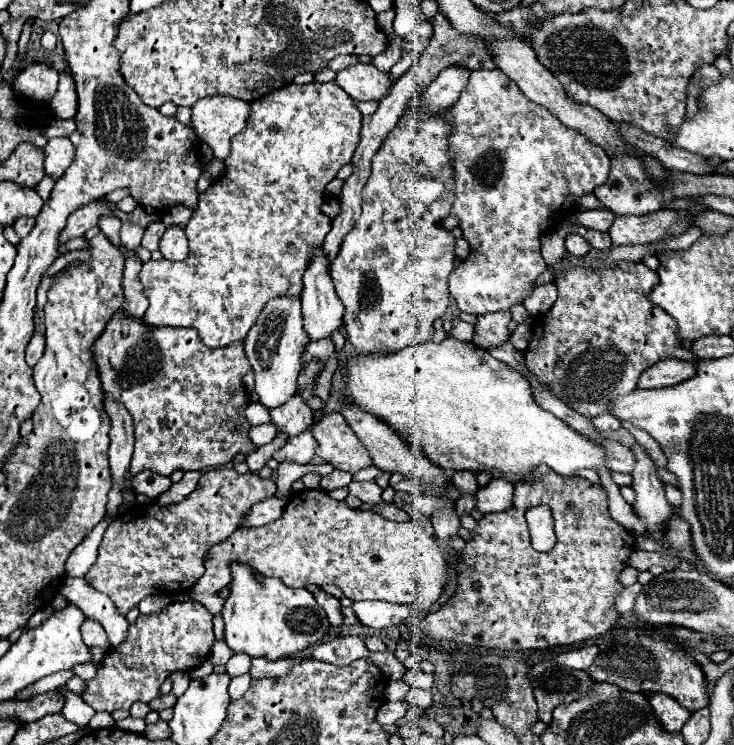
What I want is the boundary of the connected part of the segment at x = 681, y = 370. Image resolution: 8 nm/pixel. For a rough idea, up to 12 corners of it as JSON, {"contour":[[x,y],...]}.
{"contour":[[662,359],[640,375],[636,389],[672,387],[696,373],[696,363]]}

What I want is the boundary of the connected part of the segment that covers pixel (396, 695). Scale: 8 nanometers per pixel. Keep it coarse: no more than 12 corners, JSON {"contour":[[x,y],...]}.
{"contour":[[404,679],[390,681],[386,687],[388,701],[402,701],[410,685]]}

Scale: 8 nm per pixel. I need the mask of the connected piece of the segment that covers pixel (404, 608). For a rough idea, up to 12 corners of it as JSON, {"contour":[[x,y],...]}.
{"contour":[[356,601],[358,621],[386,629],[412,615],[410,605]]}

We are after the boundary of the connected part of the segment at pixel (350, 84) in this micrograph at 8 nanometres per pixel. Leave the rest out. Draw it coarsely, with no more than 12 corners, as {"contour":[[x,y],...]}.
{"contour":[[374,65],[338,71],[334,83],[354,101],[380,101],[394,79]]}

